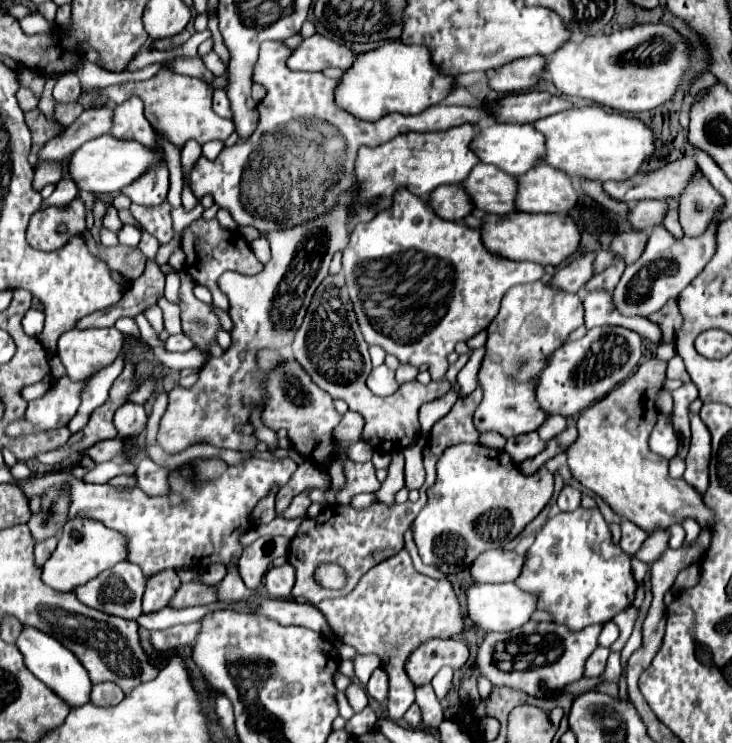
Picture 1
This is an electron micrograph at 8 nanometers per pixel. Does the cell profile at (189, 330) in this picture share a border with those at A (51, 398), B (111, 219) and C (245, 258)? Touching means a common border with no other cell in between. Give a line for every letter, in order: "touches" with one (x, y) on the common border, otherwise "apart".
A: apart
B: apart
C: touches (190, 276)

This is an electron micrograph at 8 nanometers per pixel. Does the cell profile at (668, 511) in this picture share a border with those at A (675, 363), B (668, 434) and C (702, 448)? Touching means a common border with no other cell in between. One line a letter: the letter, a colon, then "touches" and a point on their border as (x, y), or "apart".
A: touches (666, 368)
B: touches (648, 441)
C: touches (692, 486)

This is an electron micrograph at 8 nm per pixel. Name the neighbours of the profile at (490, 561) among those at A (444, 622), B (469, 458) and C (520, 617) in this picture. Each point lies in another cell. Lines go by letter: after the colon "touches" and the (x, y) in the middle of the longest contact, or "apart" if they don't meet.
A: apart
B: touches (484, 552)
C: touches (494, 583)

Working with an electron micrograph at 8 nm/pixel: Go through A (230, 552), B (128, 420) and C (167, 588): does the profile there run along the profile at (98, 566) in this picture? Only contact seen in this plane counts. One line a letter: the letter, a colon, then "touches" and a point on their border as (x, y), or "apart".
A: touches (109, 528)
B: apart
C: apart

